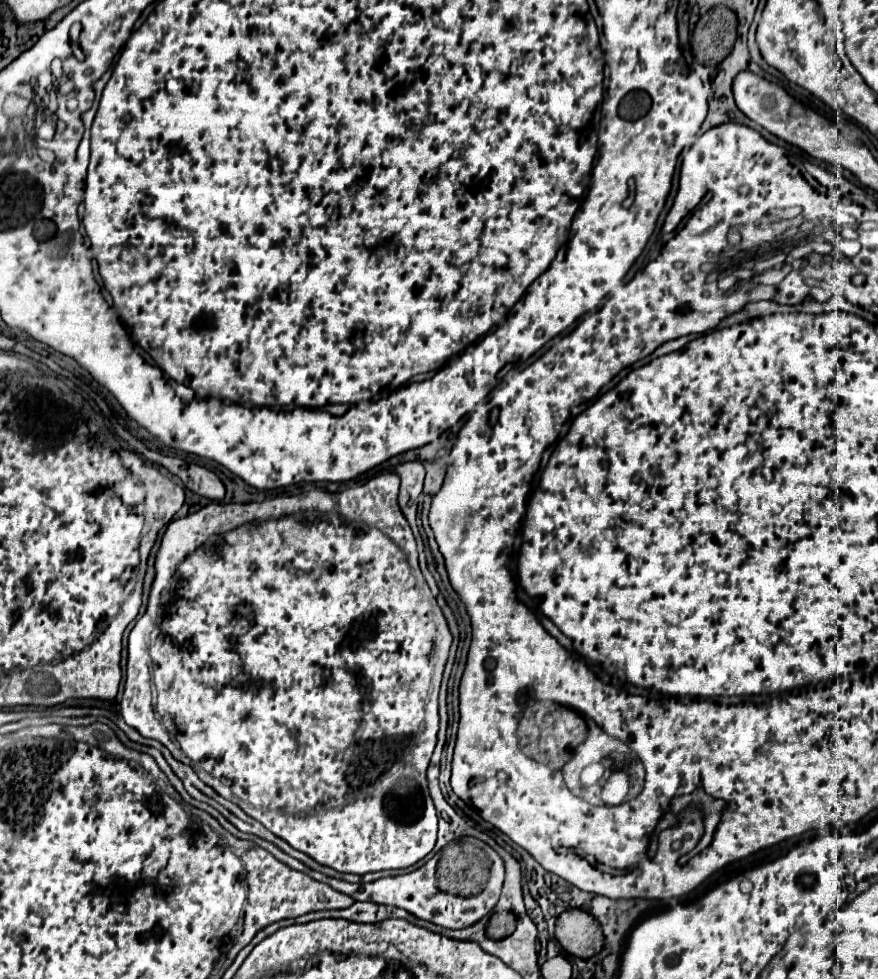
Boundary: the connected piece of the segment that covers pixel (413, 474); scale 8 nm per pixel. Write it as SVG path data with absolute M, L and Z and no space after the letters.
M406 462L406 464L400 464L394 472L402 480L400 508L406 516L406 520L410 522L416 540L420 540L418 526L416 526L416 514L418 514L418 496L422 492L422 482L424 482L424 466L418 462Z

